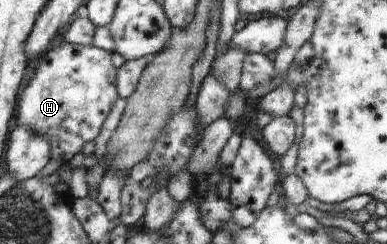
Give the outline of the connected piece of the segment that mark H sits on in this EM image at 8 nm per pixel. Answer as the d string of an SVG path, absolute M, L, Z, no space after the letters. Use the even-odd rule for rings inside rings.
M66 43L57 48L51 48L45 56L37 60L25 90L22 90L21 102L17 106L17 125L31 128L37 134L45 136L51 146L51 159L63 158L73 162L73 158L77 158L77 154L81 154L81 150L84 150L84 145L95 141L95 138L99 136L103 122L107 120L115 100L120 97L116 86L117 76L118 71L113 65L112 53L100 47Z

